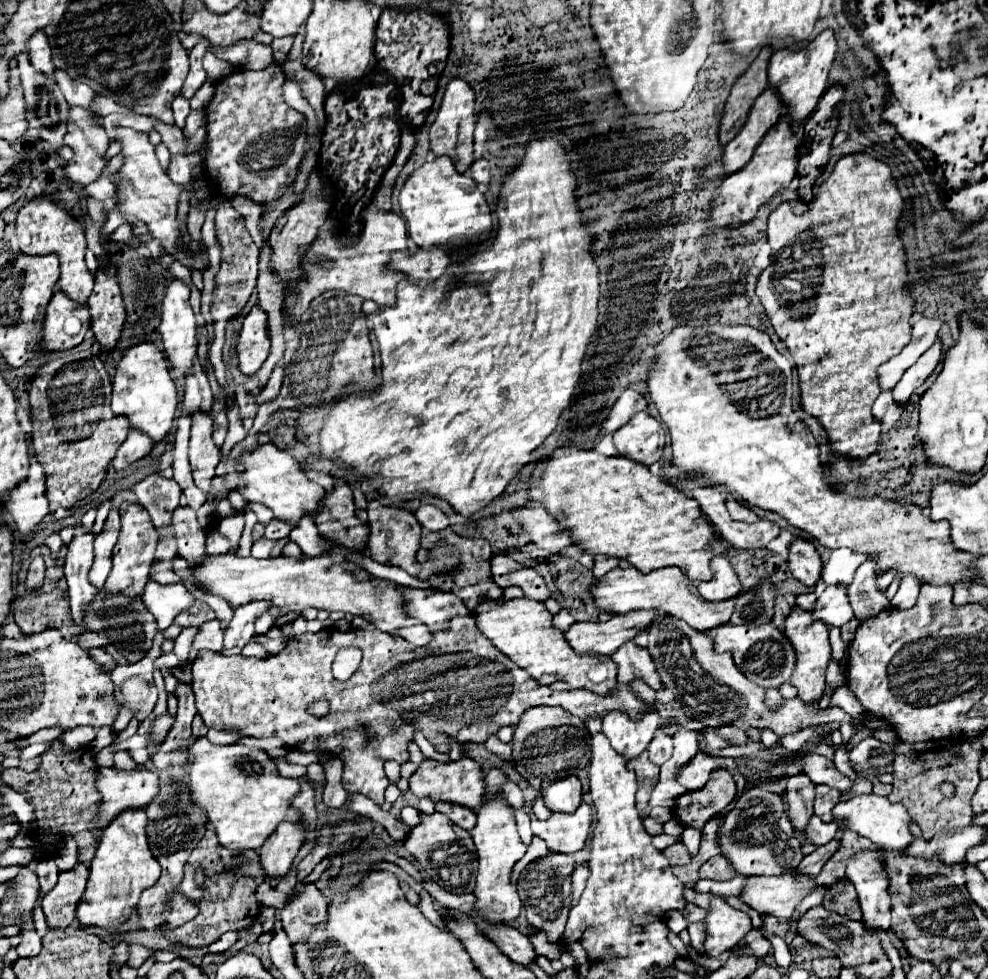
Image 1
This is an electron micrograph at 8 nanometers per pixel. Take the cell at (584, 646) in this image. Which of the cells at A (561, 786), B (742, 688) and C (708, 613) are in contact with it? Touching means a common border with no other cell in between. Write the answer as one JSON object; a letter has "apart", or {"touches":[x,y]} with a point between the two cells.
{"A":"apart","B":{"touches":[654,618]},"C":{"touches":[641,609]}}

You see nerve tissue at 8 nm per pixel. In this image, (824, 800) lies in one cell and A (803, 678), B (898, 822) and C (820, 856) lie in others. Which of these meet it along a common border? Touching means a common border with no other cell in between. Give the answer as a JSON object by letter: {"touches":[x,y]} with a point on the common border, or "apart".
{"A":"apart","B":{"touches":[832,809]},"C":"apart"}

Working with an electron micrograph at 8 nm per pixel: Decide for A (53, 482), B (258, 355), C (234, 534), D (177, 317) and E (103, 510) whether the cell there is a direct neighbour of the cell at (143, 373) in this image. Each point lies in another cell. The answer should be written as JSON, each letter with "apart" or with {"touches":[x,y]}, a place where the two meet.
{"A":{"touches":[126,416]},"B":"apart","C":"apart","D":{"touches":[171,365]},"E":"apart"}

